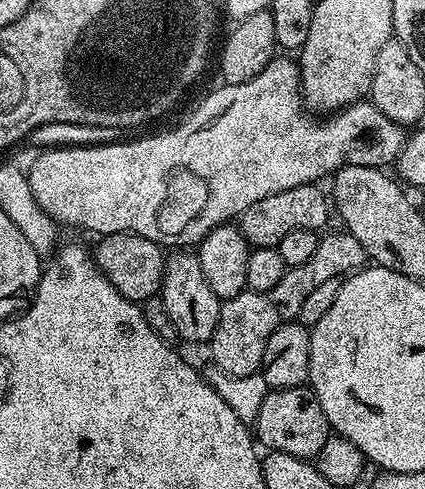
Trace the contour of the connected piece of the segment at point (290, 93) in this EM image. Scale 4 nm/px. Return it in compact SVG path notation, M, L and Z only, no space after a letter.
M275 57L265 66L251 81L246 83L225 83L218 91L213 91L193 111L193 116L186 121L182 127L174 131L165 131L162 135L149 135L146 139L133 139L119 143L108 143L105 146L66 146L64 149L45 149L30 167L27 167L27 176L30 191L38 205L58 224L70 223L73 227L86 227L89 231L98 231L98 236L119 235L128 233L130 235L142 235L151 240L152 243L168 249L189 249L200 244L202 239L207 237L215 228L236 220L255 201L263 201L263 197L271 197L271 193L283 193L287 189L295 189L299 185L317 183L321 178L332 176L341 170L342 167L375 167L385 169L396 160L405 147L407 131L404 126L391 117L387 117L371 101L362 101L353 104L352 107L344 108L340 113L330 114L328 117L321 117L318 123L313 123L314 116L303 106L301 93L301 68L296 62L289 59Z

